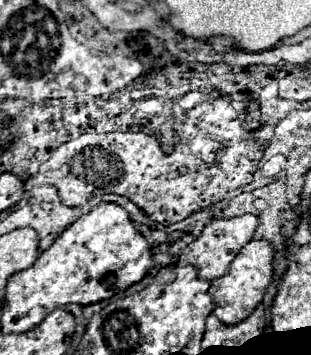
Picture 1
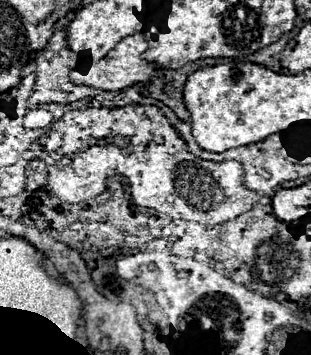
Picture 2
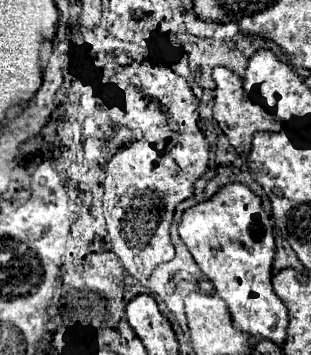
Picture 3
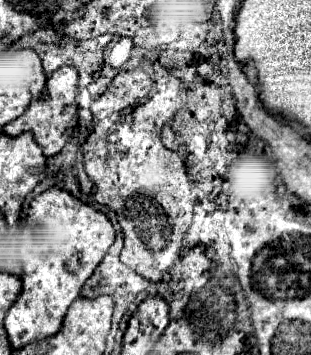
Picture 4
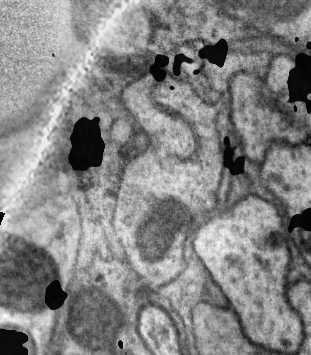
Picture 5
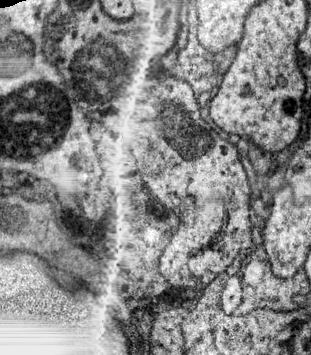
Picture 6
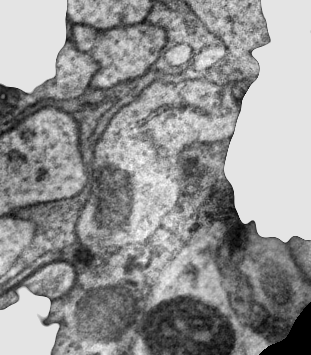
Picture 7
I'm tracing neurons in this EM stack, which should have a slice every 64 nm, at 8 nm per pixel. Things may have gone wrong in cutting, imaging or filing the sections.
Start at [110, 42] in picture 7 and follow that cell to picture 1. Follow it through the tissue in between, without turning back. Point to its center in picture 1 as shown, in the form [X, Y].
[221, 239]

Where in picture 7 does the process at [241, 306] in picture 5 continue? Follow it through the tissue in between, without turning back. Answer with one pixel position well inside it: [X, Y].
[37, 160]

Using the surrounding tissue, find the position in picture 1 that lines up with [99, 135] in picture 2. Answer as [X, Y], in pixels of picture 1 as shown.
[208, 177]

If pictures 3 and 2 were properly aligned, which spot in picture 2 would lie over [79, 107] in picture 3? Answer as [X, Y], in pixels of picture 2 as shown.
[73, 218]

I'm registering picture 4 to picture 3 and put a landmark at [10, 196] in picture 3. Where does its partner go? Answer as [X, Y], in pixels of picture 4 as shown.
[283, 195]

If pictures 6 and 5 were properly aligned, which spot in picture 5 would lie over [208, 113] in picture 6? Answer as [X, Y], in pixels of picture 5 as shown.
[192, 243]

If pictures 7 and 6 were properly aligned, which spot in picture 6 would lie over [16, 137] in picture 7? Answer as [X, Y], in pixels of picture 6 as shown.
[294, 94]

